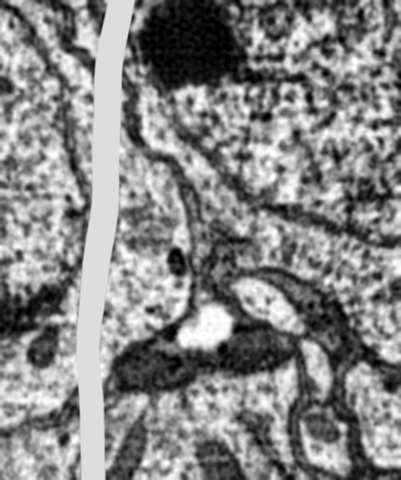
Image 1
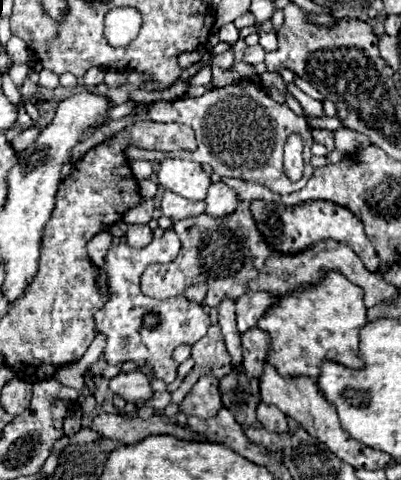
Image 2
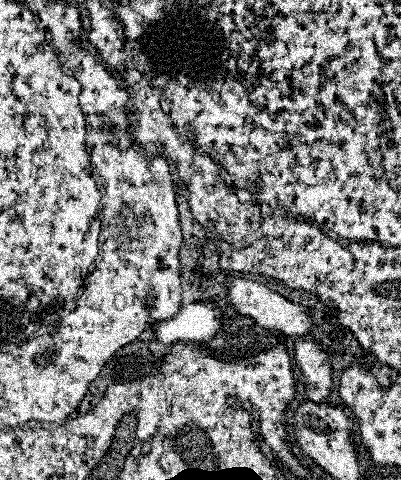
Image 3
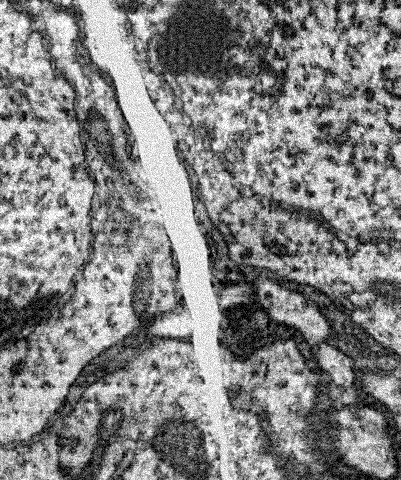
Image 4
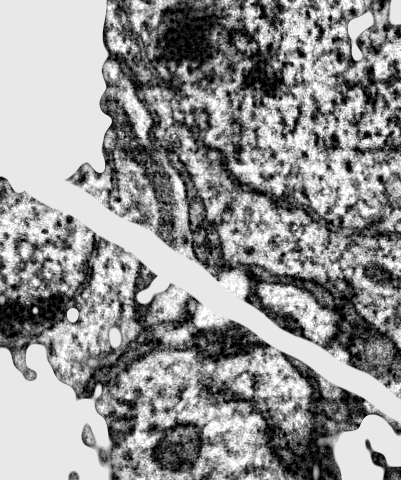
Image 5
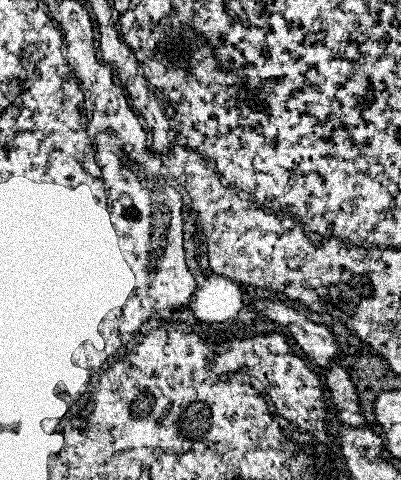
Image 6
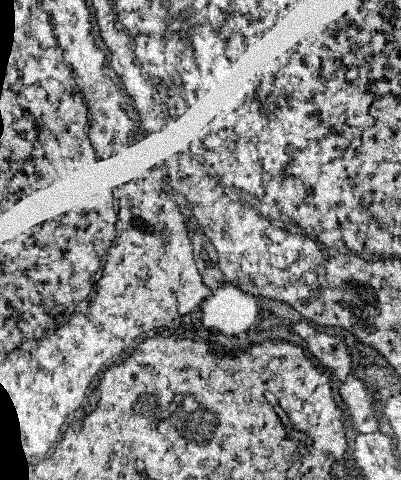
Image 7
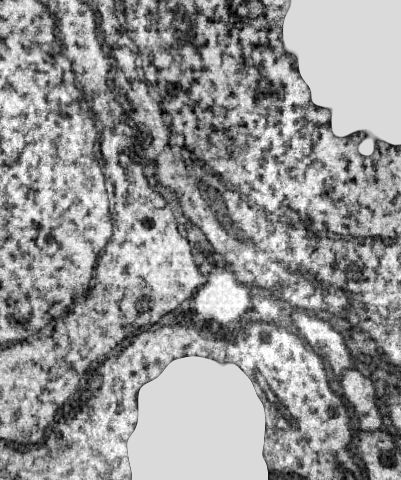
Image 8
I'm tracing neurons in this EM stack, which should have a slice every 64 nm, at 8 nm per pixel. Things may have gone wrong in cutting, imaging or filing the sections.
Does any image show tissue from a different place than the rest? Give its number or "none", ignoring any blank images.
2

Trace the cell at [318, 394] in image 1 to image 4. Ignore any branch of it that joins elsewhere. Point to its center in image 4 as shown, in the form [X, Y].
[338, 365]

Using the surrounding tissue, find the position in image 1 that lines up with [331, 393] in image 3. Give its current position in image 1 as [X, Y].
[339, 397]

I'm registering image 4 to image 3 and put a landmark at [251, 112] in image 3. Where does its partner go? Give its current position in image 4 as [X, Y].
[261, 104]

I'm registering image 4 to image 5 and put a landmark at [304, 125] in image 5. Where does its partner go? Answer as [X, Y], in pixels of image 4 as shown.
[308, 131]

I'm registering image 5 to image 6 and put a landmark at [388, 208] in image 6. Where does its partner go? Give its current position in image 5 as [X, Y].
[395, 197]

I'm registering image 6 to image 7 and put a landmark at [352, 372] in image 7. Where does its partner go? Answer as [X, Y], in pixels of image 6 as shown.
[344, 365]

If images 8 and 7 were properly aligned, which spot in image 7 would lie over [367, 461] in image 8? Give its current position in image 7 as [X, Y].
[371, 467]

